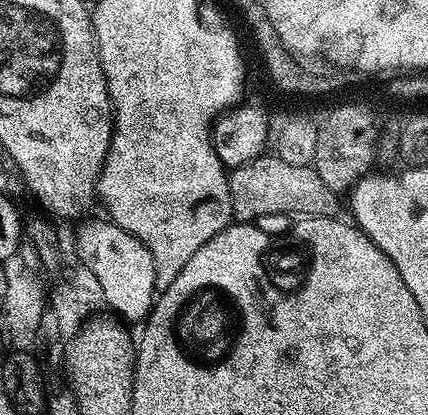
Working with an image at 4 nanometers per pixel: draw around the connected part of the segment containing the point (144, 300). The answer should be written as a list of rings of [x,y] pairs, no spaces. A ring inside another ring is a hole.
[[[100,218],[80,224],[79,253],[85,255],[87,269],[91,269],[91,273],[99,281],[104,302],[113,306],[122,320],[144,320],[153,305],[157,287],[157,270],[151,253],[135,237],[131,237],[131,233],[119,229],[119,225],[108,218]]]

